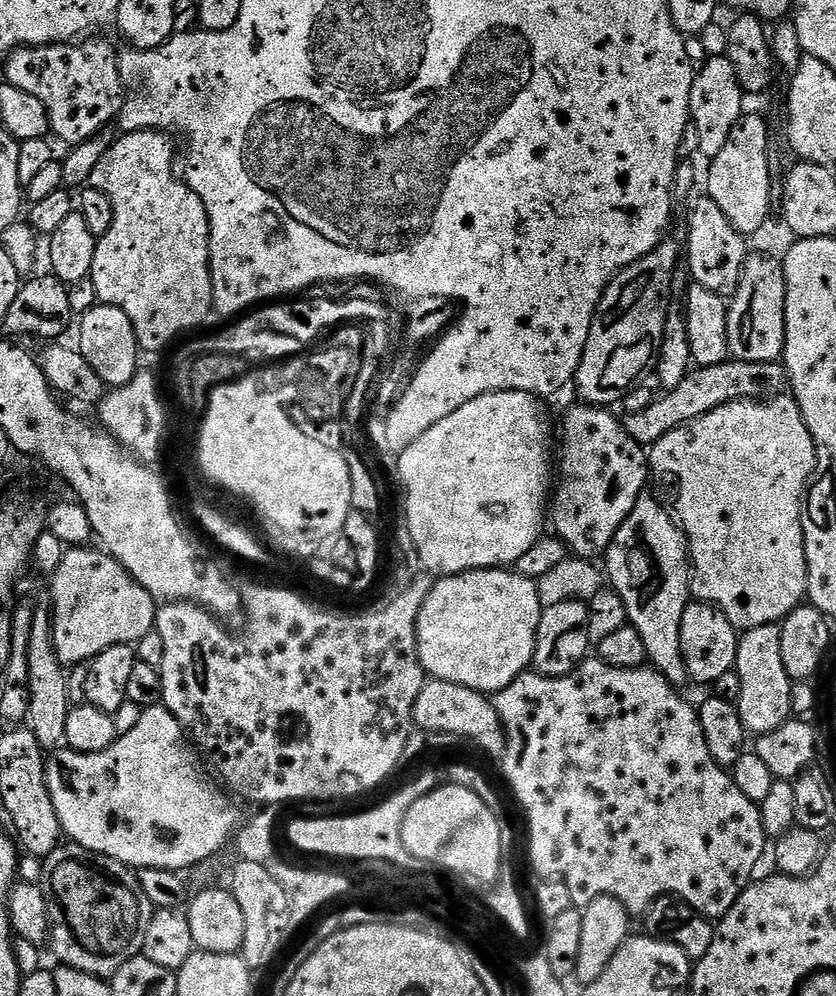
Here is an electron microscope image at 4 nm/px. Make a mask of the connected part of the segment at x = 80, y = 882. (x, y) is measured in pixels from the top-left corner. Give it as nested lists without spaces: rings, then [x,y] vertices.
[[[71,842],[54,849],[43,864],[48,871],[46,888],[54,901],[48,913],[50,945],[52,944],[52,952],[60,959],[59,963],[63,967],[91,976],[110,978],[118,970],[118,966],[126,966],[130,958],[143,953],[146,926],[150,926],[154,909],[150,898],[146,898],[142,890],[139,875],[133,869],[114,858],[91,852]]]

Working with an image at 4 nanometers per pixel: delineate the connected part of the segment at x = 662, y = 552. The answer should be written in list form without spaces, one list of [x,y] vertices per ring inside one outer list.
[[[651,494],[634,502],[634,510],[622,522],[607,550],[606,576],[626,606],[628,624],[642,634],[647,663],[661,672],[671,684],[689,683],[682,658],[682,614],[690,603],[690,557],[688,541],[673,513],[668,512]]]

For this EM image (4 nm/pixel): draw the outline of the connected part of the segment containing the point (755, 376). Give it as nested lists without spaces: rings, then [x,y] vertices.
[[[729,359],[718,366],[696,366],[678,382],[674,389],[665,391],[664,397],[653,399],[642,410],[627,413],[623,417],[622,425],[626,434],[639,444],[651,446],[670,434],[683,424],[689,424],[691,420],[697,420],[702,414],[714,410],[723,404],[729,404],[735,400],[759,400],[767,401],[769,398],[779,396],[786,388],[786,373],[779,363],[763,364],[762,362],[742,362]]]

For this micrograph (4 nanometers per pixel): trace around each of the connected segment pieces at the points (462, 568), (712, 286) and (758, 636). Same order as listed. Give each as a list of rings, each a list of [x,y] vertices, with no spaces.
[[[491,392],[474,398],[474,402],[466,402],[450,418],[442,418],[418,442],[414,442],[405,452],[399,453],[400,484],[404,487],[404,516],[410,535],[416,547],[415,559],[425,573],[436,578],[458,576],[462,572],[475,572],[478,568],[504,568],[515,566],[518,558],[534,546],[546,532],[546,513],[550,508],[550,485],[554,480],[554,428],[548,425],[548,412],[544,409],[545,401],[539,396],[531,396],[529,392]]]
[[[708,195],[700,197],[692,204],[692,217],[688,220],[688,248],[686,244],[686,271],[699,287],[716,292],[725,298],[736,291],[740,275],[744,269],[744,259],[750,254],[749,241],[741,236],[734,226],[718,210],[718,202]]]
[[[780,624],[749,628],[740,636],[734,671],[738,674],[738,682],[742,682],[742,694],[734,703],[740,712],[745,732],[753,737],[765,736],[778,730],[778,726],[782,726],[787,720],[793,719],[794,682],[786,674],[786,665],[782,663]]]

